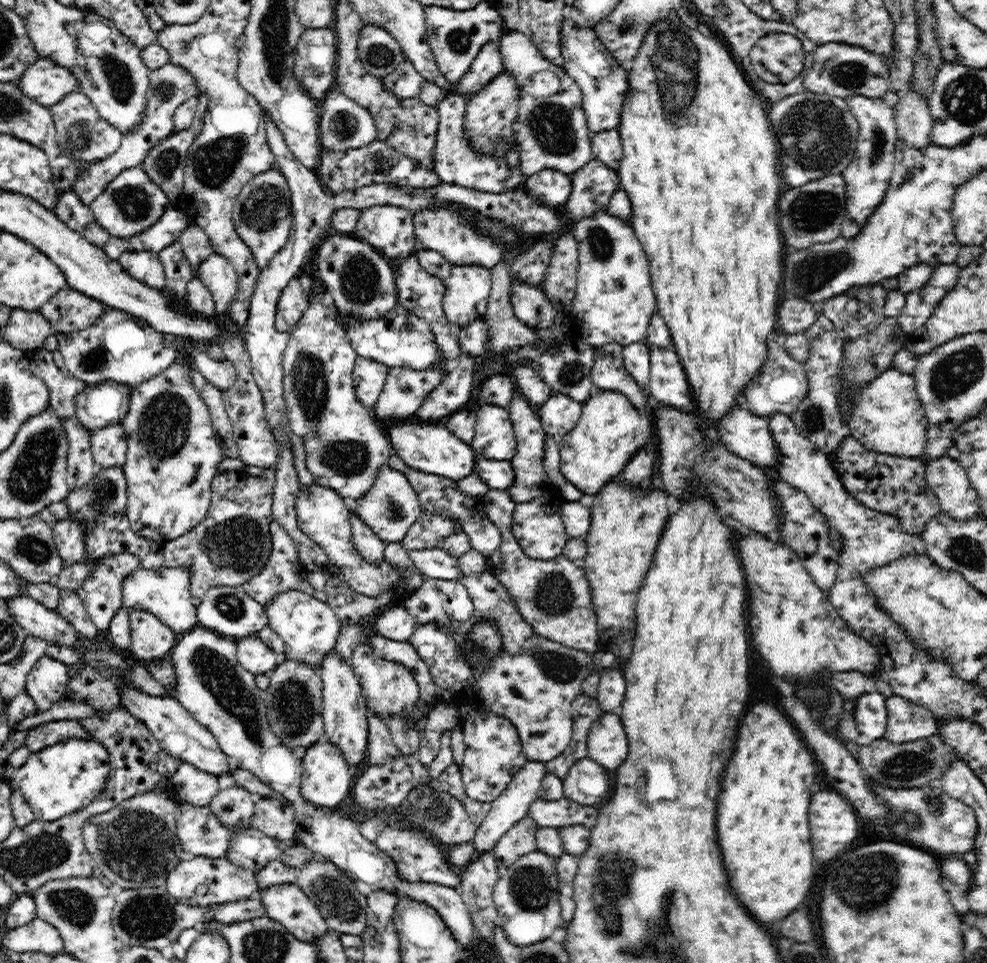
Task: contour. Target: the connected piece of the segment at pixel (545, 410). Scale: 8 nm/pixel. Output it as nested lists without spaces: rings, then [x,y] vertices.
[[[553,393],[537,409],[537,413],[545,432],[558,438],[567,435],[576,426],[582,407],[583,403],[576,402],[565,394]]]

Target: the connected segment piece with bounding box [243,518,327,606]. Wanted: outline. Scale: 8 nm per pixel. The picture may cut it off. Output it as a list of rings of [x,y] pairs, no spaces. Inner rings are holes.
[[[272,518],[269,524],[272,550],[270,556],[267,560],[267,565],[260,574],[256,575],[254,578],[250,578],[246,584],[244,584],[244,592],[250,596],[250,598],[256,600],[256,602],[261,603],[266,606],[270,604],[276,596],[280,596],[280,592],[288,592],[288,590],[298,590],[300,592],[311,594],[313,598],[320,600],[321,602],[327,603],[327,594],[318,592],[314,590],[307,580],[308,571],[301,567],[300,559],[298,558],[298,553],[296,552],[296,547],[290,539],[288,532],[284,530],[284,527]]]

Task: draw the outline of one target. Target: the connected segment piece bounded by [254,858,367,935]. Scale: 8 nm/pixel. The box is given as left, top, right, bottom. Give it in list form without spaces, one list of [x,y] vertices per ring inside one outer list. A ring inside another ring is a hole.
[[[324,858],[311,859],[308,862],[302,862],[300,868],[294,868],[286,866],[281,859],[276,859],[267,862],[262,870],[254,873],[261,889],[278,884],[294,883],[298,885],[310,897],[310,901],[320,909],[330,930],[355,935],[361,935],[365,931],[366,897],[356,889],[355,880],[350,874],[338,868],[333,862]]]

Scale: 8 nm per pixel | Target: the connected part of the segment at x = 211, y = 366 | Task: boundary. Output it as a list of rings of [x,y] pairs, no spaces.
[[[201,349],[195,352],[193,358],[195,358],[198,373],[202,374],[202,377],[206,378],[206,381],[225,393],[232,388],[237,377],[236,370],[231,362],[220,362],[207,355]]]

